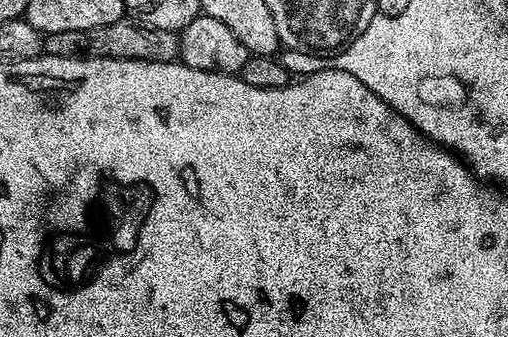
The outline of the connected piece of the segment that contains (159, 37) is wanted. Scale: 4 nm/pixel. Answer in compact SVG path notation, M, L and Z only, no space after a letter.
M123 20L116 24L104 24L104 28L88 28L80 32L56 32L45 35L45 53L61 58L73 58L75 55L84 58L115 58L116 60L148 60L149 62L173 62L179 57L179 35L172 30L157 30L147 26L139 26L133 20Z

